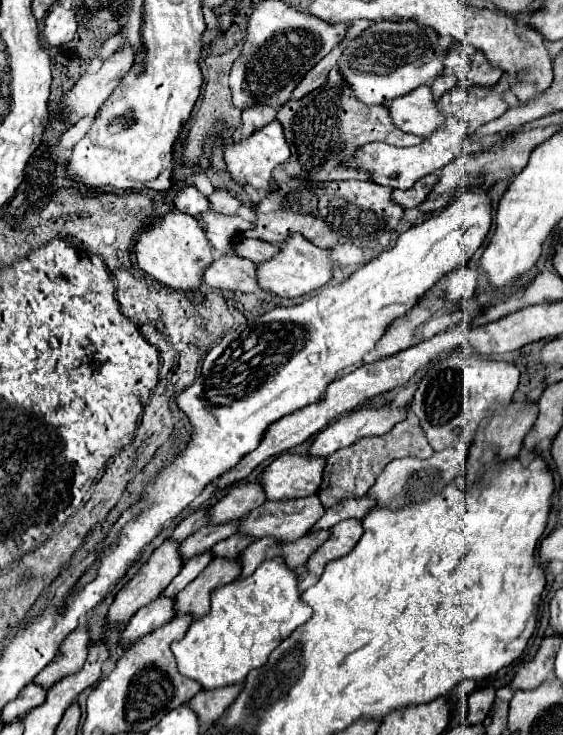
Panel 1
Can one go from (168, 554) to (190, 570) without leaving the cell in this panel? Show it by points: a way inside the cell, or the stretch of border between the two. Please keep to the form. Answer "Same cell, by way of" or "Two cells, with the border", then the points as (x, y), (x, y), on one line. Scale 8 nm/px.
Two cells, with the border (162, 594), (164, 589), (170, 585), (172, 579), (180, 574), (185, 560)

